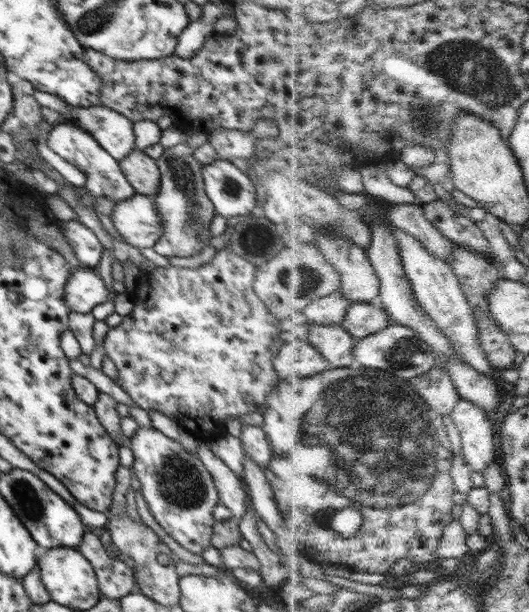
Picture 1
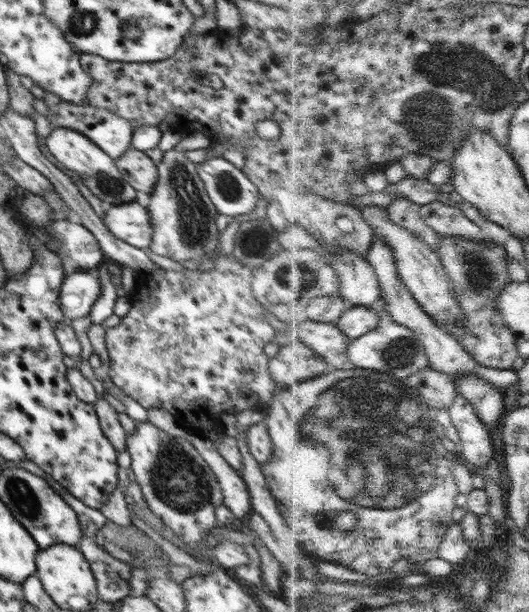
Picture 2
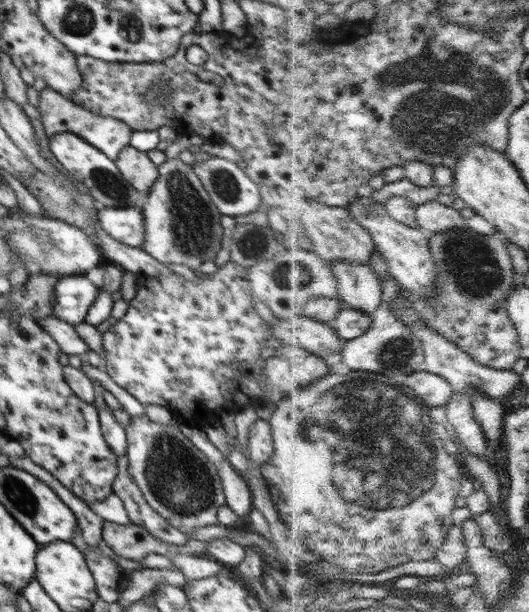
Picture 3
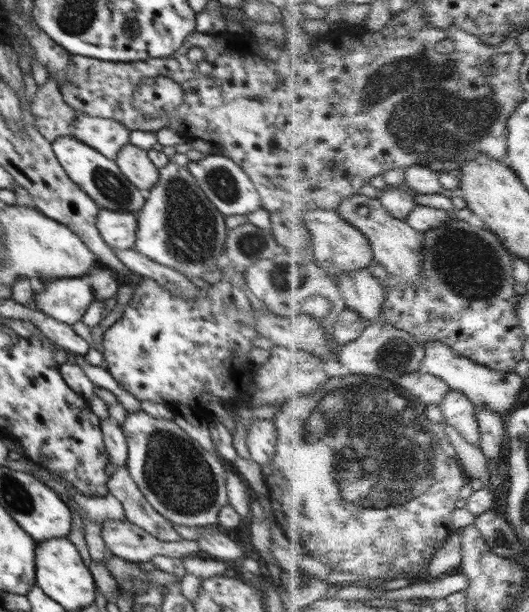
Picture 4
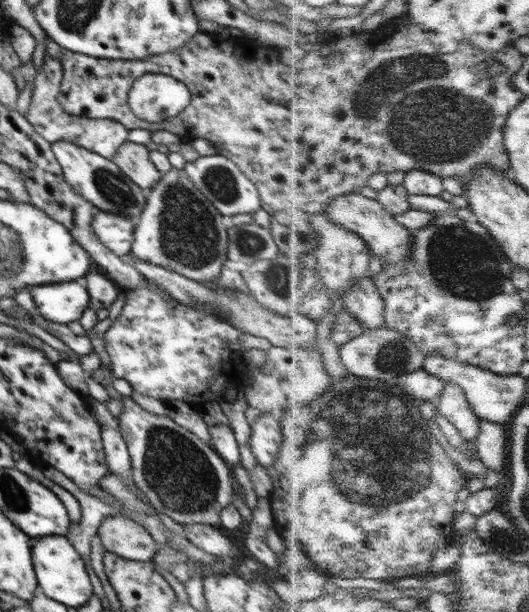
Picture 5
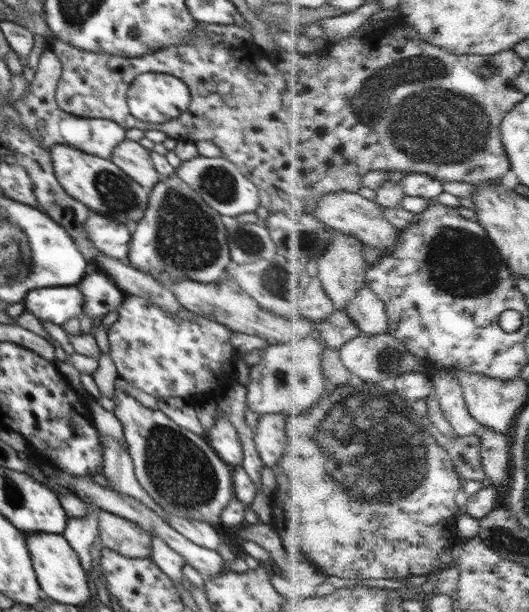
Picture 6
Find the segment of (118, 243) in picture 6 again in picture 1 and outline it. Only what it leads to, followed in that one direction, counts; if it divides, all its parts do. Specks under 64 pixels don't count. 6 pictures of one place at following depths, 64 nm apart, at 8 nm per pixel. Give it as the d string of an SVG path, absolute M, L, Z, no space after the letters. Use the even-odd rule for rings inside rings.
M136 193L118 202L110 218L123 240L136 248L152 248L162 236L162 219L151 196Z

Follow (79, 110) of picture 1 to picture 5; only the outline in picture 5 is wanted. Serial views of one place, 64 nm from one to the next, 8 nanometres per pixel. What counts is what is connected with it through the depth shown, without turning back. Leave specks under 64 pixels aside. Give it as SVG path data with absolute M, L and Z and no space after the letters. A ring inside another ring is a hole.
M45 58L42 71L36 74L34 93L30 102L30 108L25 118L27 122L38 132L42 138L50 144L59 140L67 140L82 148L96 152L104 158L111 159L116 150L128 141L129 129L120 122L109 119L90 119L87 117L74 116L65 112L58 101L63 67L60 61Z

